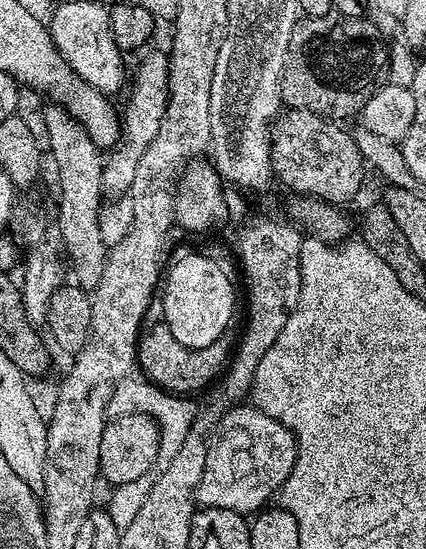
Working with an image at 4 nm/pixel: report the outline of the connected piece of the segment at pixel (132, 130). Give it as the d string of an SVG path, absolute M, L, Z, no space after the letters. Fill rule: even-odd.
M148 52L140 60L134 74L132 91L128 94L128 103L122 106L122 129L120 140L111 147L112 154L103 159L101 187L112 194L127 195L134 184L134 172L138 172L138 160L142 160L142 152L158 136L158 128L162 128L162 120L168 103L169 68L167 55L162 52Z

